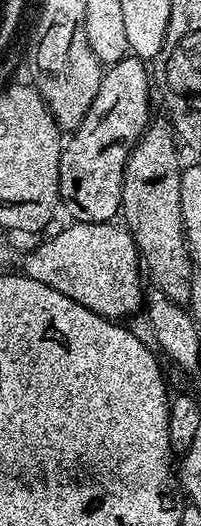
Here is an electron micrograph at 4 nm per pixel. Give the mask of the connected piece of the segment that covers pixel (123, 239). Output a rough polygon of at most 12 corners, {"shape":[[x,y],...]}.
{"shape":[[117,222],[66,223],[20,271],[114,322],[142,311],[143,261]]}

